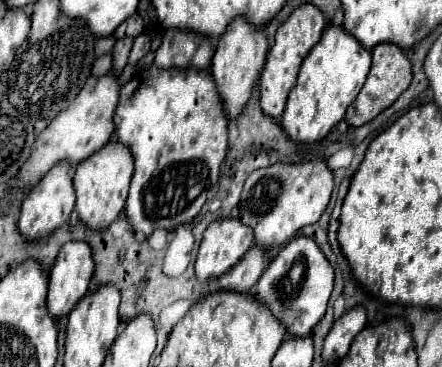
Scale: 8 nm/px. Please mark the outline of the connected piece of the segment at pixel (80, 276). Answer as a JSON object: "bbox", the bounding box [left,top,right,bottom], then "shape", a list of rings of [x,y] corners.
{"bbox":[47,241,93,319],"shape":[[[71,241],[61,247],[49,277],[47,311],[53,319],[65,317],[79,303],[93,275],[91,247],[85,241]]]}

